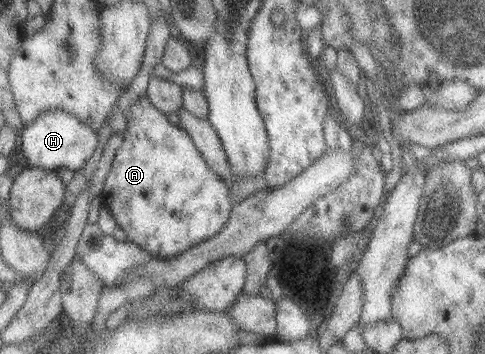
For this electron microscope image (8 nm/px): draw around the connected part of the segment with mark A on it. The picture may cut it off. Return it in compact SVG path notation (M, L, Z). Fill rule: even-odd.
M145 96L130 104L123 114L126 119L123 139L112 156L99 196L118 228L126 235L125 240L138 246L142 252L152 254L153 258L169 258L218 234L231 212L229 185L233 179L220 179L220 175L214 174L198 154L188 134L178 124L171 125L165 114L158 112Z

